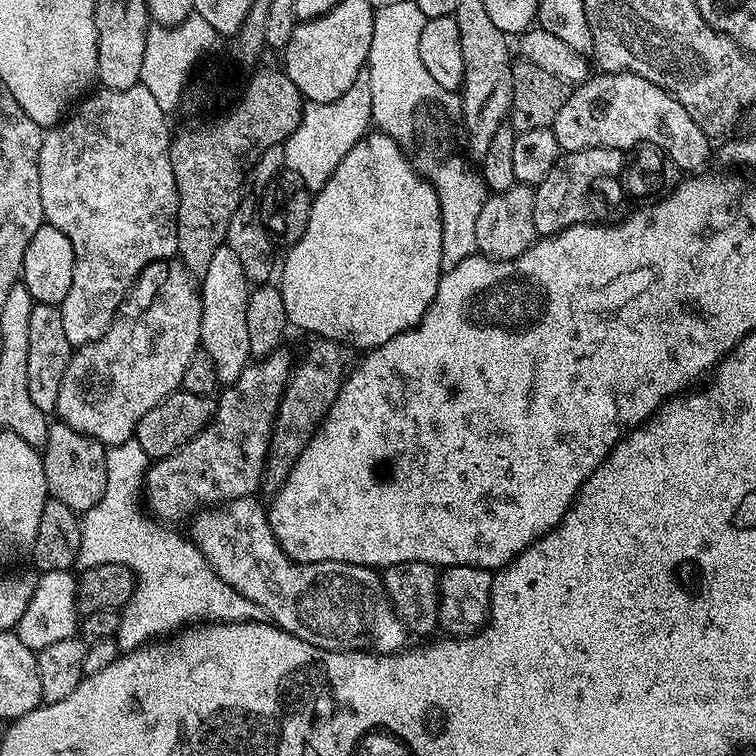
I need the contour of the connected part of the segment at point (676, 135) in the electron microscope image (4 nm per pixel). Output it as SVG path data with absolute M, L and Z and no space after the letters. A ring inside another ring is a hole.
M600 72L589 75L583 84L575 85L567 93L562 110L558 110L558 118L554 118L551 128L554 138L558 138L561 153L590 150L591 148L619 148L631 150L638 144L653 144L658 146L664 155L680 168L681 173L696 174L708 160L708 155L713 155L710 138L686 114L686 106L678 102L662 86L654 86L654 82L646 82L646 78L638 78L633 72Z

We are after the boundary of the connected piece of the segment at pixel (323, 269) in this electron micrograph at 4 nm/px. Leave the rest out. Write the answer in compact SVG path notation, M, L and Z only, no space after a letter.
M379 130L369 131L363 140L358 141L338 162L338 170L330 174L330 182L322 186L320 192L312 197L312 209L306 222L306 234L302 234L300 241L287 249L288 257L284 260L284 269L278 272L278 287L282 294L282 302L286 302L286 314L288 323L293 329L301 328L304 332L312 332L313 337L321 340L335 340L345 346L360 348L359 350L371 350L390 342L398 334L406 330L416 328L418 322L426 314L430 302L434 302L438 282L442 275L442 210L440 199L429 180L421 177L420 173L412 166L412 161L386 133Z

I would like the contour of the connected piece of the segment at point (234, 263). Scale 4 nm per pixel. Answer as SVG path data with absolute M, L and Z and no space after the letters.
M227 246L214 253L209 269L199 281L202 302L202 330L200 343L214 358L214 370L218 370L220 384L231 386L250 362L250 337L246 331L246 302L250 291L250 281L238 262L238 254Z

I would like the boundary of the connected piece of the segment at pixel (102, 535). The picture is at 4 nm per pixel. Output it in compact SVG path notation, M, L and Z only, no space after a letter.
M133 438L121 444L111 445L106 451L106 490L102 493L102 502L89 512L80 516L80 533L82 542L78 546L76 568L83 570L94 566L126 566L136 577L136 589L132 591L131 601L119 609L120 621L114 637L117 649L127 654L138 650L143 644L153 643L174 628L189 625L191 622L219 622L237 624L238 622L263 621L262 606L250 602L246 594L238 594L234 586L222 582L216 571L206 562L206 558L196 549L191 539L171 532L171 527L153 518L142 507L142 489L144 475L150 467L150 458L142 446Z

